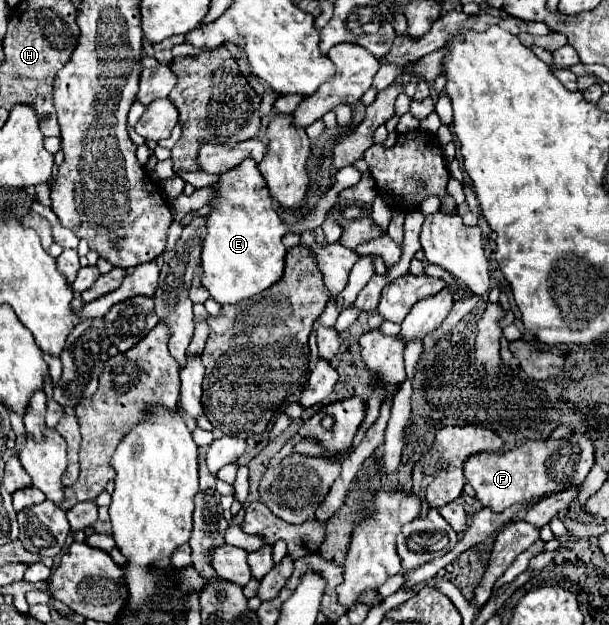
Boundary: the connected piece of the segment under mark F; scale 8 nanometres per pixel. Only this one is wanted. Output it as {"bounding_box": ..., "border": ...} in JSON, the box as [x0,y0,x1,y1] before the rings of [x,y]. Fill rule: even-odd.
{"bounding_box":[465,434,593,512],"border":[[[569,434],[559,440],[527,440],[509,452],[471,454],[465,460],[465,478],[475,488],[477,500],[483,506],[501,512],[511,504],[581,484],[593,466],[593,452],[593,442],[587,434]]]}

